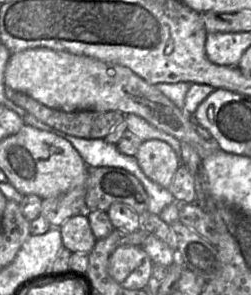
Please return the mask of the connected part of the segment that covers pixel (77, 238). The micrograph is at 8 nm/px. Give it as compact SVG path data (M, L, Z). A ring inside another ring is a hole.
M87 212L70 217L59 230L64 248L72 253L89 254L97 241L91 230Z

